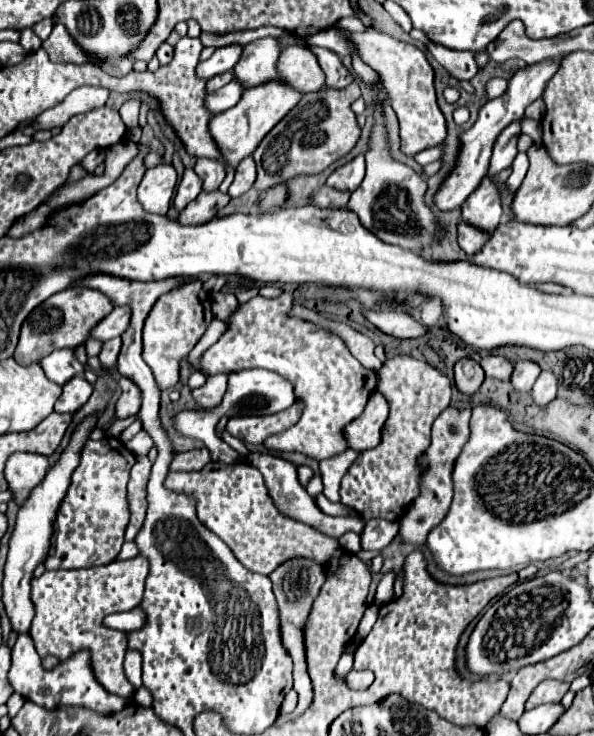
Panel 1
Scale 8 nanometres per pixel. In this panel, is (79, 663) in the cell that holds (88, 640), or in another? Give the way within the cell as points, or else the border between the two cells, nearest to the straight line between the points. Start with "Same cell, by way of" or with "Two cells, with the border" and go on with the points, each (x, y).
Two cells, with the border (60, 662), (68, 661), (75, 653), (88, 651), (95, 679), (109, 693), (121, 697), (128, 697), (134, 694)

